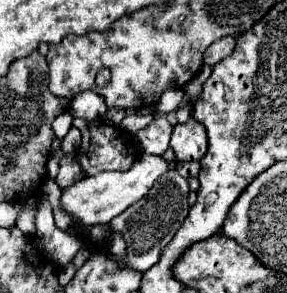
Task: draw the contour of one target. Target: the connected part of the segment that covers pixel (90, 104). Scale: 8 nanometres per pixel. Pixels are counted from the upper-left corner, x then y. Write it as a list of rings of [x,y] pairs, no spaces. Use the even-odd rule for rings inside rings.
[[[79,92],[69,106],[69,114],[77,116],[77,118],[85,118],[85,120],[95,120],[95,118],[103,118],[107,112],[107,106],[103,102],[103,98],[97,92]]]

